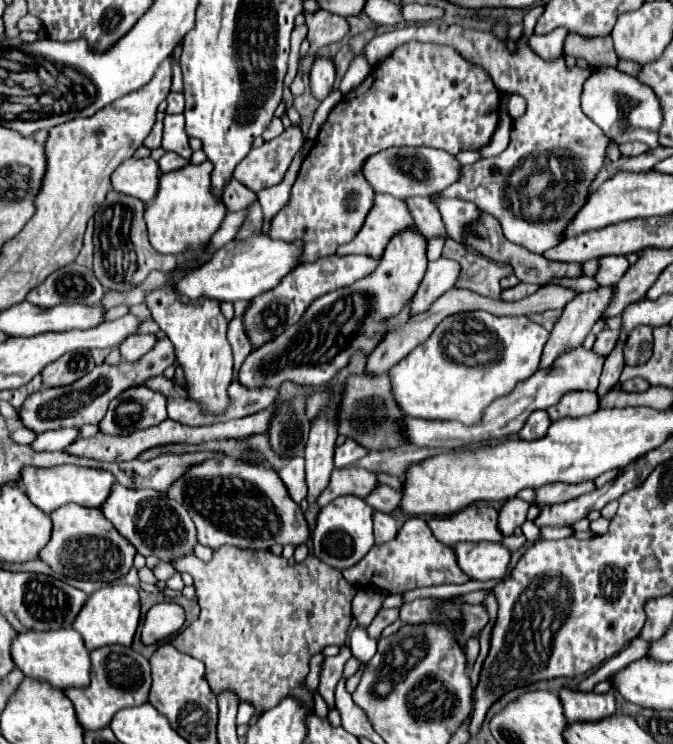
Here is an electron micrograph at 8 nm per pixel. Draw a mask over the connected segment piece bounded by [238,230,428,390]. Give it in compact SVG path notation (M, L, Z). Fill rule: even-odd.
M408 230L408 232L400 232L396 234L390 244L386 246L380 262L378 262L378 270L374 270L370 276L356 280L354 284L346 286L346 288L338 288L330 294L324 294L320 298L316 298L308 310L302 314L302 320L298 320L298 324L292 324L290 328L286 328L286 332L282 332L282 336L270 340L270 344L262 344L262 348L254 348L250 352L250 356L244 360L244 364L240 366L240 374L238 374L238 382L246 388L276 388L278 384L290 380L294 384L312 384L314 388L326 386L346 364L350 364L350 356L358 350L366 352L366 356L370 352L374 352L374 348L380 344L382 336L382 320L386 320L386 316L398 316L398 312L414 298L422 276L426 272L426 240L420 232Z

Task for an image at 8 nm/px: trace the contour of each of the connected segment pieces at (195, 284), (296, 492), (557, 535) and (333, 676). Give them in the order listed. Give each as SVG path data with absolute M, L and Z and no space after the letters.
M254 234L248 240L232 240L220 250L216 250L212 260L206 262L202 268L184 276L178 282L176 290L192 300L200 296L216 298L220 302L254 300L256 296L272 290L274 284L278 284L300 264L302 264L302 240L284 242L274 240L266 234Z
M294 456L280 472L282 482L288 488L290 498L296 500L296 504L300 504L302 498L306 498L306 478L304 478L304 458L302 456Z
M544 527L540 530L541 540L558 540L573 535L572 527Z
M342 646L342 652L334 658L326 658L324 666L322 666L322 676L320 676L320 694L324 696L328 706L334 706L334 690L338 680L342 678L342 670L346 664L346 660L350 658L350 650L348 646Z

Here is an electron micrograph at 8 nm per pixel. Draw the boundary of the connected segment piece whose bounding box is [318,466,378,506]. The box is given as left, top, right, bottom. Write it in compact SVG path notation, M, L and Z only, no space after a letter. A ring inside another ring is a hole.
M356 466L342 468L342 470L334 468L332 478L330 478L330 484L320 494L318 504L320 506L326 506L330 500L334 500L334 498L338 498L342 494L352 494L352 496L366 498L374 490L376 484L378 484L376 474L374 472L368 472L364 468L356 468Z

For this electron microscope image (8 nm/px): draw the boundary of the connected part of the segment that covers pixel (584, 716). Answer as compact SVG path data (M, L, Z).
M562 688L558 692L564 716L568 722L596 722L616 712L614 694L596 694L596 692L580 692L572 688Z

